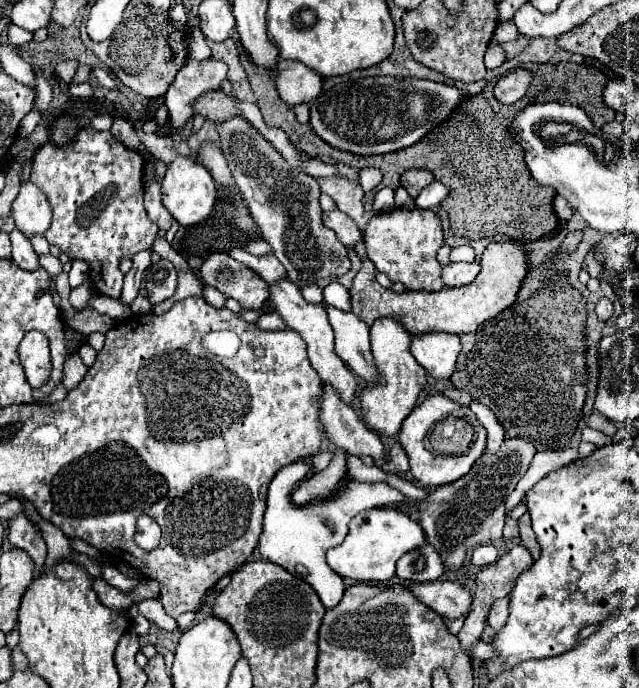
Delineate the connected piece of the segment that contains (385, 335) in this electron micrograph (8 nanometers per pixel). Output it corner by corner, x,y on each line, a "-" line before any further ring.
378,319
370,327
370,343
378,379
382,381
376,385
366,385
366,389
360,393
362,417
370,429
392,437
400,431
402,421
414,409
418,393
426,385
426,371
410,355
410,333
402,323
396,323
394,319

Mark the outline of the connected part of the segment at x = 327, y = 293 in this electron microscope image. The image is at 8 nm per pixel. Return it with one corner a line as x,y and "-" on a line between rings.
332,281
330,285
324,287
324,303
336,309
350,311
350,291
344,285
340,285
338,281

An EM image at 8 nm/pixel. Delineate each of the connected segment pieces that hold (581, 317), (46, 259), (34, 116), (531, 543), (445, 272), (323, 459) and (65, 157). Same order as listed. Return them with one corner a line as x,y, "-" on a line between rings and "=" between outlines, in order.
556,279
556,289
538,291
524,303
514,303
494,319
482,323
474,333
460,335
462,351
456,361
452,383
456,389
466,389
474,401
484,403
504,425
506,437
526,437
538,451
566,447
582,417
586,399
586,299
568,285
566,279
=
46,253
46,255
38,255
38,261
40,265
52,273
52,277
56,277
60,271
62,271
62,263
58,257
54,257
52,253
=
34,109
34,111
30,111
24,119
22,119
22,125
20,125
20,135
22,137
28,137
34,129
36,129
36,125
40,123
40,113
=
522,515
520,517
520,539
522,539
522,545
532,553
532,559
536,561
540,557
540,545
536,541
536,535
530,527
530,515
=
450,263
448,267
442,267
442,279
446,287
462,287
466,283
472,283
480,271
480,263
=
318,451
312,455
312,471
320,473
324,467
328,467
328,463
332,461
332,451
=
90,125
78,129
72,143
58,147
46,141
34,155
30,181
48,195
54,211
44,237
50,245
66,251
70,259
86,261
96,291
112,299
120,299
122,293
120,259
150,249
158,233
144,209
142,177
142,155
122,145
110,131
96,131

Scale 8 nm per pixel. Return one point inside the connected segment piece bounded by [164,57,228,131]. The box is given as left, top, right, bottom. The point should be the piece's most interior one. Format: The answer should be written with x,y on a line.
195,77

